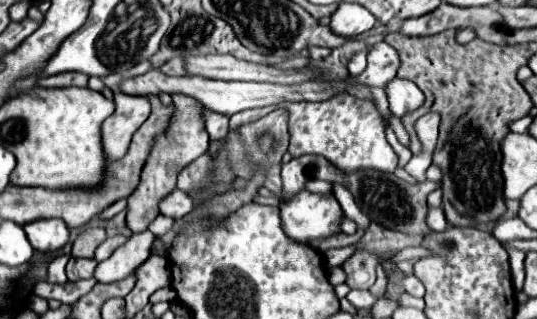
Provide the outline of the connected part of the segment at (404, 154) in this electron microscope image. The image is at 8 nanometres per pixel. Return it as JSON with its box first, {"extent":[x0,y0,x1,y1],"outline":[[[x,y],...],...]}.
{"extent":[387,126,413,168],"outline":[[[387,126],[387,140],[389,140],[389,144],[393,146],[393,150],[397,152],[397,156],[399,156],[399,168],[403,168],[407,162],[409,162],[409,158],[413,156],[411,154],[411,150],[407,148],[407,146],[403,146],[399,140],[397,140],[397,136],[395,136],[395,132]]]}

